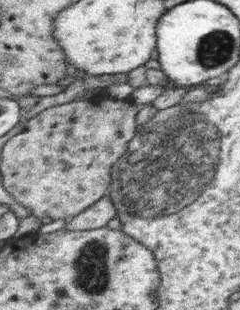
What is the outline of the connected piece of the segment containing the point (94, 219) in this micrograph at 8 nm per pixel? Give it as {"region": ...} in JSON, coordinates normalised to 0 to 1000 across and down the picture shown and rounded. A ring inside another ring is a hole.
{"region":[[[446,626],[421,648],[392,658],[346,687],[288,706],[267,729],[271,745],[371,745],[371,739],[417,739],[446,729],[454,713],[496,700],[496,677],[463,629]]]}

